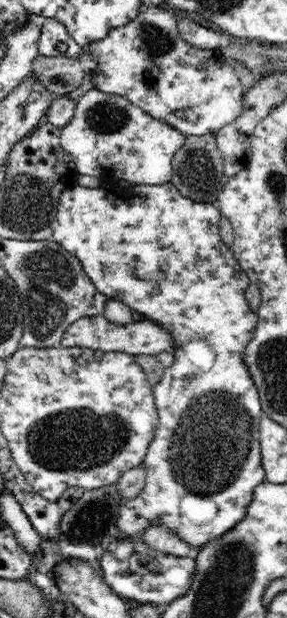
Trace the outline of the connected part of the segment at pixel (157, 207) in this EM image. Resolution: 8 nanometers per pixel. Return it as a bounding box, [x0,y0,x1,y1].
[52,181,265,551]

